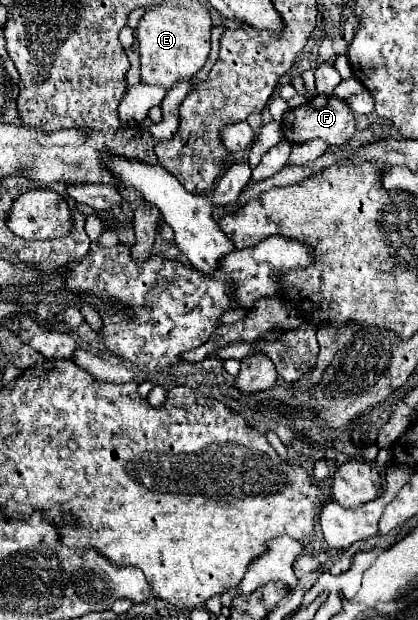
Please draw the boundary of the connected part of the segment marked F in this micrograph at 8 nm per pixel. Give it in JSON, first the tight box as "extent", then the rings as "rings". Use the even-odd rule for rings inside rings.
{"extent":[282,95,354,145],"rings":[[[316,95],[302,107],[288,109],[282,117],[282,133],[290,143],[306,143],[310,139],[324,139],[328,145],[344,145],[354,135],[354,113],[352,109],[334,95]]]}

